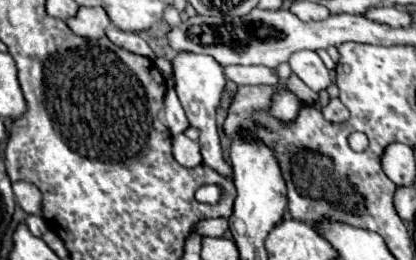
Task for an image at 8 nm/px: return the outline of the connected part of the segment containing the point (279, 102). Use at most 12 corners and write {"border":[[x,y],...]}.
{"border":[[293,92],[273,96],[271,114],[293,120],[301,100]]}

